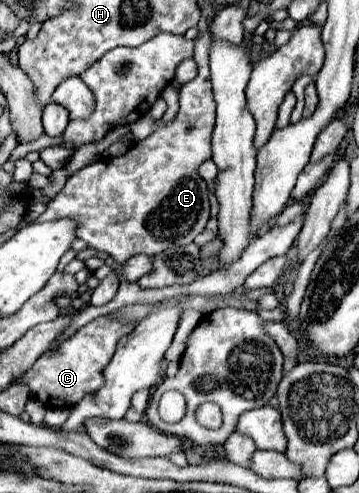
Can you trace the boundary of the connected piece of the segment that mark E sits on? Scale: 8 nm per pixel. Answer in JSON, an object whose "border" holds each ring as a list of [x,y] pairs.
{"border":[[[206,31],[196,39],[194,61],[198,65],[196,79],[188,81],[180,89],[180,111],[172,123],[160,127],[144,141],[138,141],[130,147],[130,151],[122,157],[100,159],[76,175],[72,175],[64,189],[48,203],[48,209],[38,217],[38,221],[54,221],[62,217],[70,217],[78,223],[76,235],[98,251],[114,257],[116,263],[126,263],[132,255],[146,253],[156,255],[174,245],[188,245],[194,241],[198,233],[204,231],[210,219],[210,203],[208,203],[208,185],[200,179],[198,167],[206,159],[210,159],[210,137],[214,129],[214,97],[210,85],[210,33]]]}

